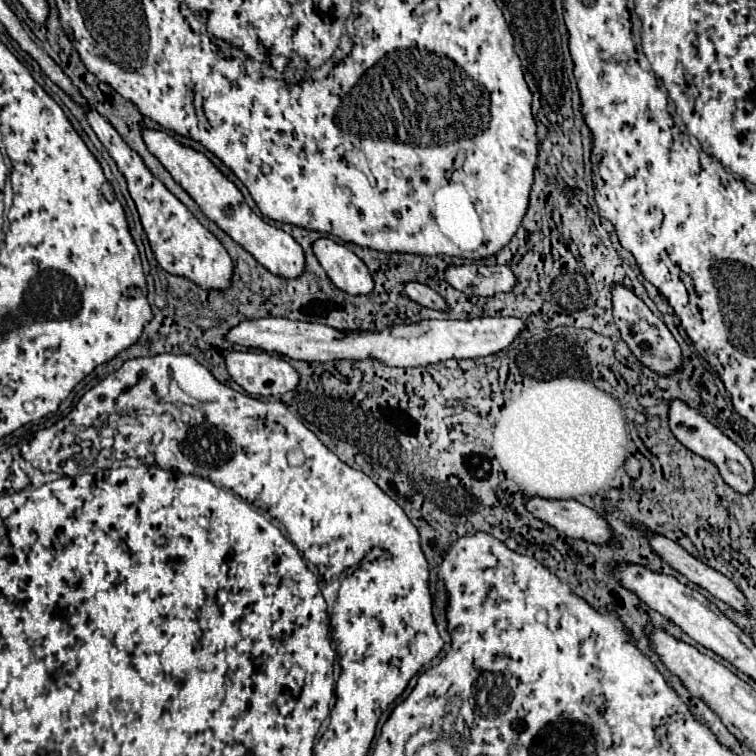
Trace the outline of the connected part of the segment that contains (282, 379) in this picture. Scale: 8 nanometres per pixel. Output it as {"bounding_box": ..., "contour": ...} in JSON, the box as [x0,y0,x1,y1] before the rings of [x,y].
{"bounding_box":[226,352,298,396],"contour":[[[230,352],[226,368],[252,396],[286,394],[298,384],[298,372],[286,360],[268,352]]]}

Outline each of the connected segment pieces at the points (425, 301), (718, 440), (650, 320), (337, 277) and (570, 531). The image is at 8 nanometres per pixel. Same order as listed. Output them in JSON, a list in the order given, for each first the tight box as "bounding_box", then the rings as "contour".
[{"bounding_box":[404,282,446,310],"contour":[[[406,282],[404,284],[404,292],[410,300],[426,306],[426,308],[434,308],[434,310],[446,310],[446,302],[440,294],[436,294],[432,288],[420,284],[420,282]]]},{"bounding_box":[668,400,754,494],"contour":[[[670,400],[668,404],[668,424],[672,434],[694,454],[714,462],[722,474],[722,478],[726,480],[726,484],[730,484],[736,492],[746,494],[752,490],[754,486],[754,472],[752,472],[752,462],[750,458],[744,454],[744,450],[740,446],[736,446],[728,436],[724,436],[714,424],[710,424],[698,410],[690,408],[686,402],[682,400]]]},{"bounding_box":[612,284,682,374],"contour":[[[612,284],[612,310],[614,310],[614,322],[622,334],[622,340],[628,344],[632,354],[650,370],[660,374],[674,374],[682,366],[682,354],[680,346],[666,328],[666,324],[652,314],[652,310],[624,284]]]},{"bounding_box":[312,238,374,294],"contour":[[[318,238],[312,250],[336,288],[348,294],[368,294],[372,290],[374,282],[368,266],[348,246],[330,238]]]},{"bounding_box":[526,498,612,544],"contour":[[[526,498],[526,508],[530,514],[542,522],[554,526],[570,538],[580,538],[586,542],[602,544],[612,540],[610,526],[592,508],[574,500],[546,500],[546,498]]]}]

